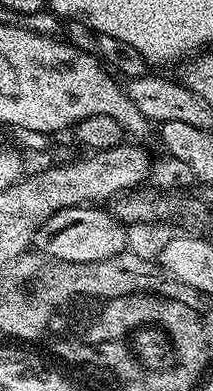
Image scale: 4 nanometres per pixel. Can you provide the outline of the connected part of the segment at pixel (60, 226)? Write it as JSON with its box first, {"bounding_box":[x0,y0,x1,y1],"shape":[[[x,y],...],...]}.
{"bounding_box":[33,206,127,262],"shape":[[[79,206],[57,212],[34,236],[33,247],[43,256],[68,262],[100,262],[127,251],[127,225],[116,219],[113,211],[102,206]]]}

